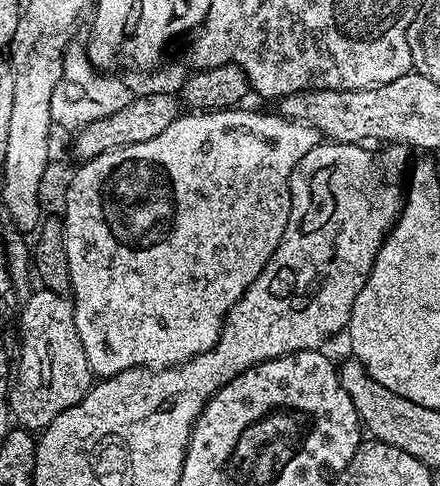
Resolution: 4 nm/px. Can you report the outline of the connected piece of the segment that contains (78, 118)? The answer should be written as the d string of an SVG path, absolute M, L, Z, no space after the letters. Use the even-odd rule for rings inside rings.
M68 43L63 49L63 65L61 78L57 86L53 86L53 99L49 102L49 114L52 125L70 130L78 130L97 118L105 118L115 114L129 102L134 100L135 90L117 74L104 74L96 70L89 62L87 49L82 43Z

